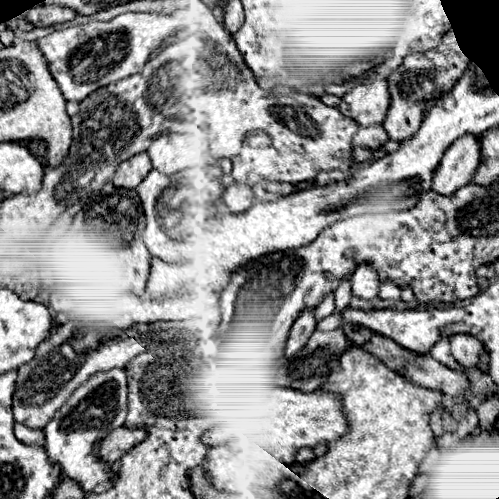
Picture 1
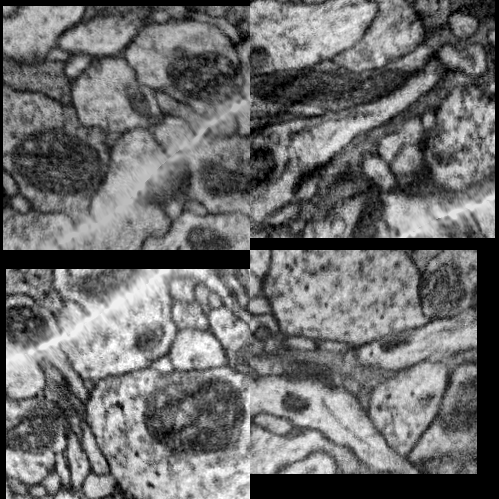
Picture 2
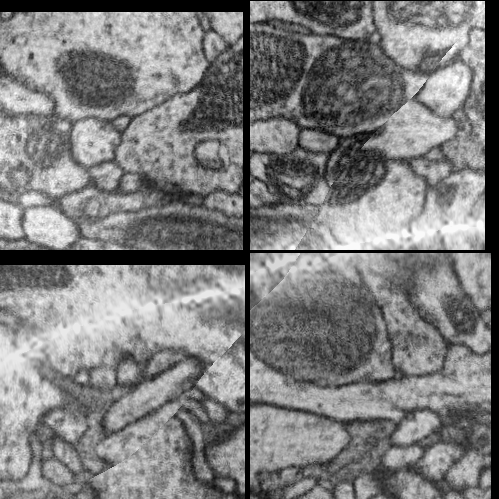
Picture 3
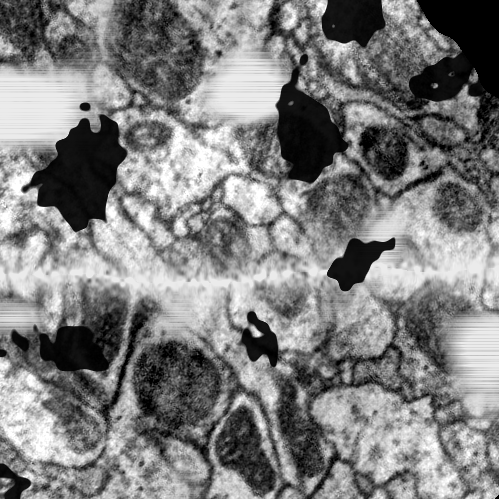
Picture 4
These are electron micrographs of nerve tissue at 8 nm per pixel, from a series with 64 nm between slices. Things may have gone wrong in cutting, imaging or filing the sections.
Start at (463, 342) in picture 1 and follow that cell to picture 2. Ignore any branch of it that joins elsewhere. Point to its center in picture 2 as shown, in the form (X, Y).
(464, 26)

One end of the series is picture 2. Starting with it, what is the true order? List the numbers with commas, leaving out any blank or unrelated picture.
2, 4, 1, 3

